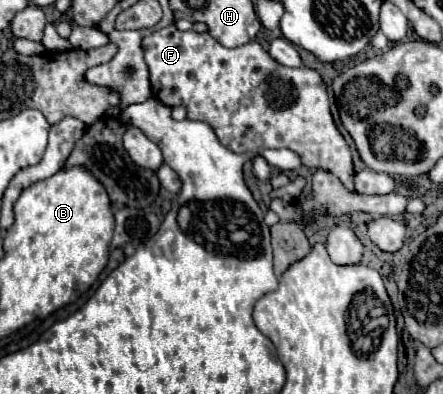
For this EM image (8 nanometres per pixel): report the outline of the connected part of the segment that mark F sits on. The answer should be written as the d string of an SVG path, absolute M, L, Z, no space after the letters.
M175 25L157 29L151 35L143 37L141 47L147 55L153 95L169 107L185 105L187 117L209 123L225 147L237 151L233 143L239 143L237 153L253 149L291 149L303 159L303 165L307 165L309 169L331 171L339 177L345 189L353 189L355 167L351 149L331 117L327 87L317 71L307 67L291 69L279 65L257 41L249 41L241 47L227 49L217 43L209 33L179 31Z

